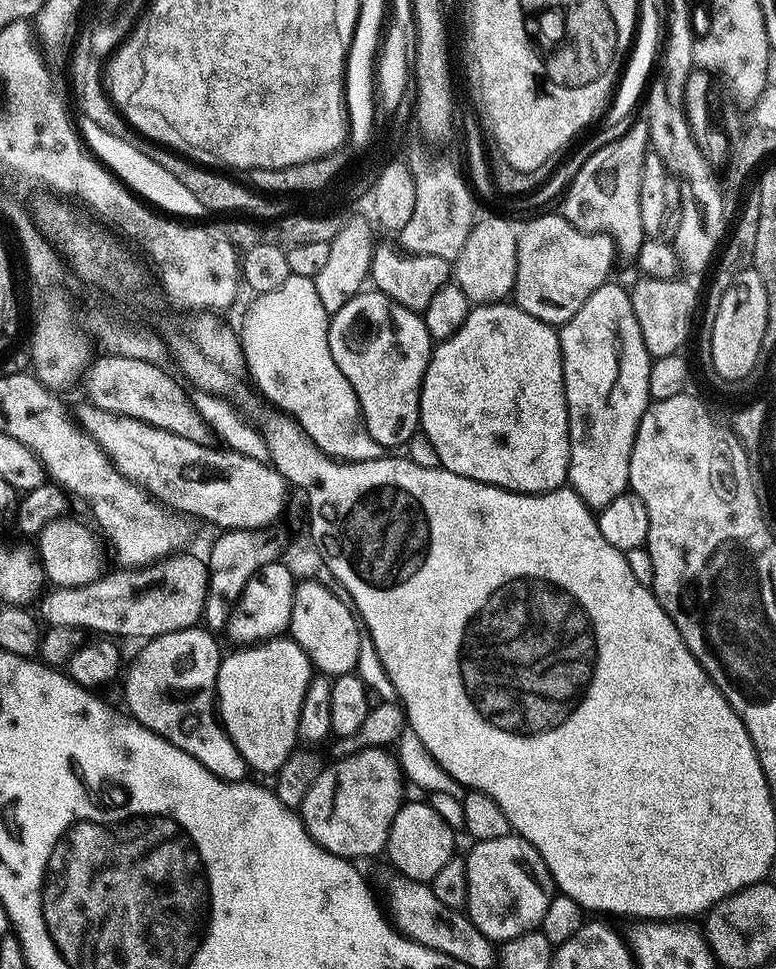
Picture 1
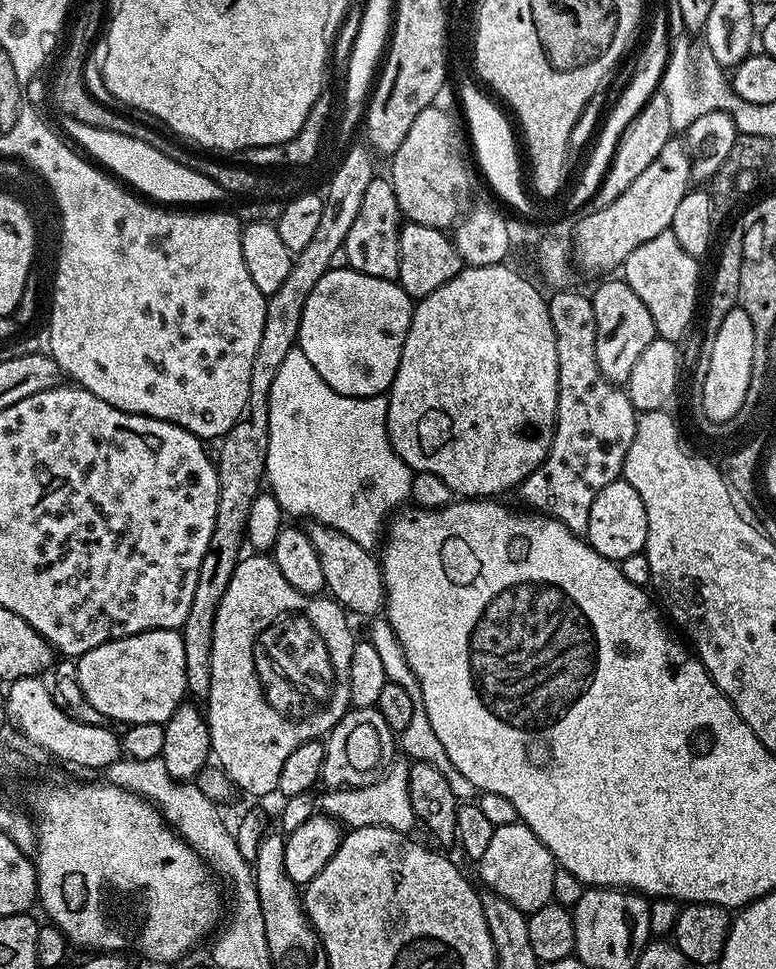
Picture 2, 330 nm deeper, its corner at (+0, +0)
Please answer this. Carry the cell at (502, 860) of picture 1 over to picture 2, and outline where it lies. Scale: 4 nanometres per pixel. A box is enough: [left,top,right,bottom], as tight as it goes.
[478,822,556,914]

